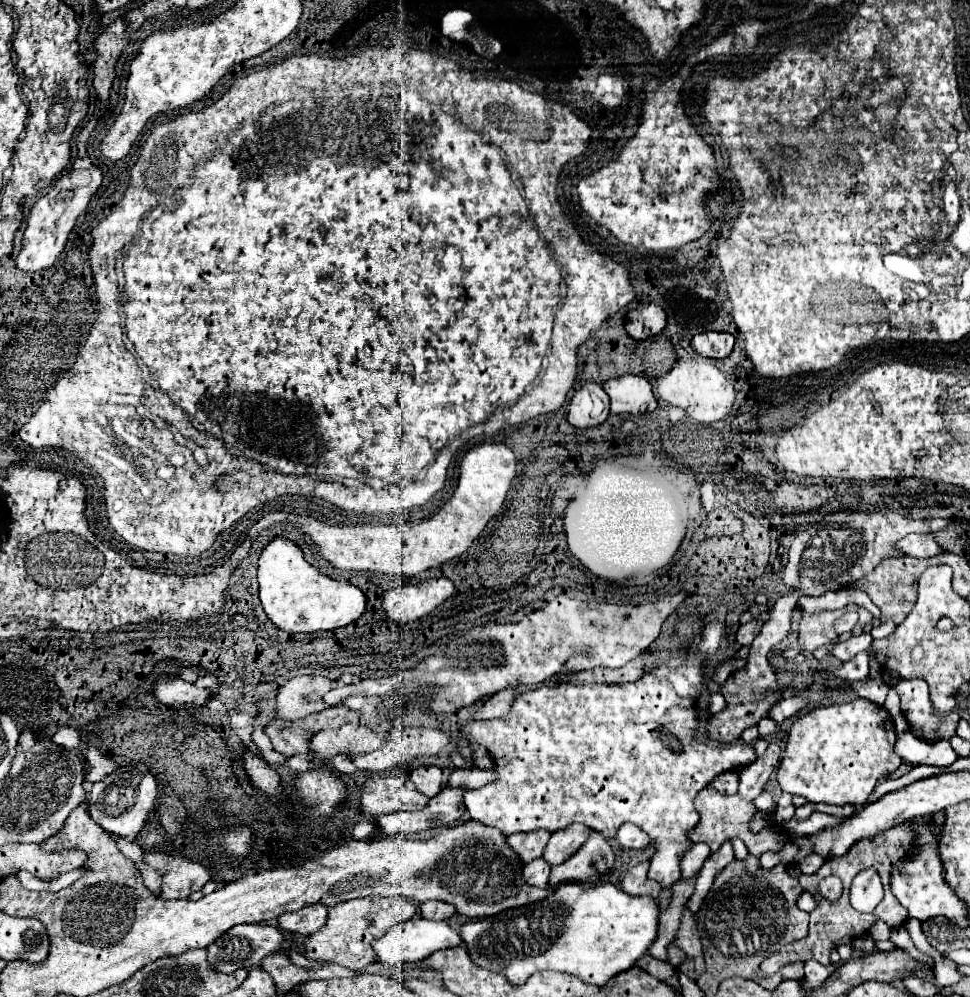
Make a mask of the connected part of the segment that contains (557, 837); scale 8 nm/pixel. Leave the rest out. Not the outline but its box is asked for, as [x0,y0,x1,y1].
[543,823,589,865]

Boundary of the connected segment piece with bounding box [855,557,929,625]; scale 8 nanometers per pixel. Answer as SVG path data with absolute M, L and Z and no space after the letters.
M901 557L901 559L885 559L871 575L855 581L855 587L863 589L871 601L881 609L881 621L895 621L895 625L901 625L897 621L905 621L905 617L911 613L911 609L915 607L915 601L917 601L917 563L929 563L929 559L915 559L915 557Z

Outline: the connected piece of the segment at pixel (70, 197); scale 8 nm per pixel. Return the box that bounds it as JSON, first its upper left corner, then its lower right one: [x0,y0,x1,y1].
[17,155,103,271]

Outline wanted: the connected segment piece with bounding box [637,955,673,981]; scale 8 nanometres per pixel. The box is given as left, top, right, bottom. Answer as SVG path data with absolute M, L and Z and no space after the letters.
M643 955L637 965L641 965L645 971L649 971L659 981L667 981L667 977L673 977L673 967L669 963L663 963L659 959L653 959L651 955Z

